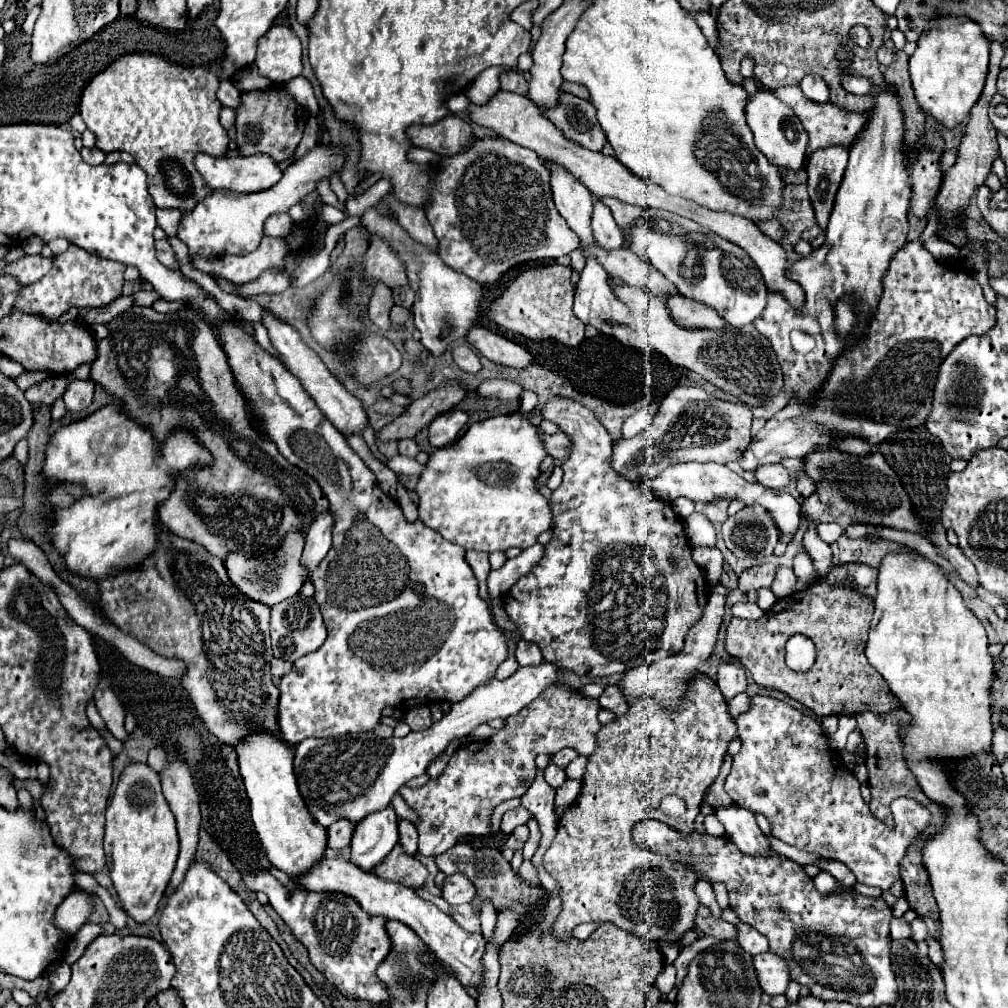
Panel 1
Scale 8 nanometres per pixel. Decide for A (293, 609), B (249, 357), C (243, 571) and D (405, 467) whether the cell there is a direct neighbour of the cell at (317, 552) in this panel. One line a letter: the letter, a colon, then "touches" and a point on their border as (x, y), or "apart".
A: apart
B: touches (330, 540)
C: touches (302, 553)
D: apart

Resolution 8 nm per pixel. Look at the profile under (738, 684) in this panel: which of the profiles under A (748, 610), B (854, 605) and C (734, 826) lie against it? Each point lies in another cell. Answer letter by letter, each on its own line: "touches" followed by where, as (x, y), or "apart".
A: apart
B: touches (738, 663)
C: apart

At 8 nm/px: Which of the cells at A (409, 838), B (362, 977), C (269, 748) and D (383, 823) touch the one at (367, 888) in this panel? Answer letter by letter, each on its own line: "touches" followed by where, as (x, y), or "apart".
A: apart
B: touches (353, 898)
C: touches (310, 868)
D: touches (358, 866)

